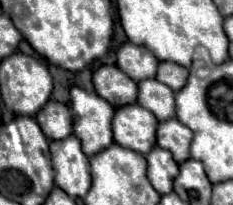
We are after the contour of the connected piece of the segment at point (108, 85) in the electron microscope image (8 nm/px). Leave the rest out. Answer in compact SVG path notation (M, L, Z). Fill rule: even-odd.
M101 65L93 73L93 85L95 91L113 107L123 107L125 103L135 103L137 99L137 83L117 65Z

